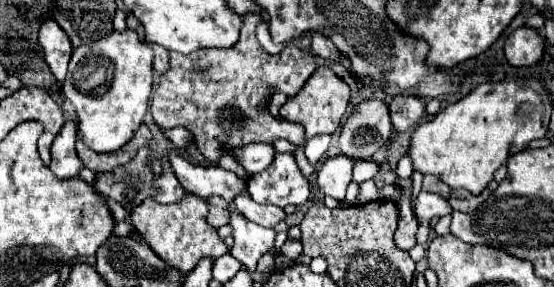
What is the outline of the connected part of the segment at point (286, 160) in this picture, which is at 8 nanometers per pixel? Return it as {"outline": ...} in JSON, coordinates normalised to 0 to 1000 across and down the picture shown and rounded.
{"outline":[[[500,533],[493,575],[449,617],[449,672],[464,707],[500,721],[547,714],[558,693],[558,631],[522,533]]]}

